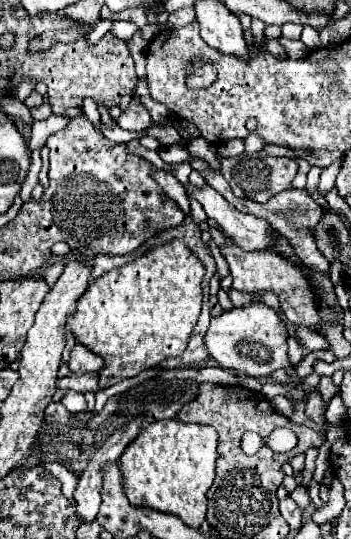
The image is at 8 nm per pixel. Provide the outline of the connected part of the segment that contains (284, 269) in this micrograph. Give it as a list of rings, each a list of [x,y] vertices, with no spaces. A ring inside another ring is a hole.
[[[210,228],[208,232],[212,236],[212,242],[220,248],[220,254],[226,258],[226,262],[230,266],[230,274],[232,274],[232,286],[238,292],[272,290],[272,292],[278,294],[280,306],[282,306],[288,322],[298,324],[298,326],[306,326],[306,328],[312,328],[312,330],[318,328],[320,318],[318,318],[318,312],[316,312],[316,302],[314,302],[312,290],[310,290],[304,274],[296,266],[292,266],[292,262],[288,262],[288,260],[284,260],[278,254],[268,252],[268,250],[252,250],[252,252],[240,250],[236,244],[228,242],[228,238],[216,228]]]

